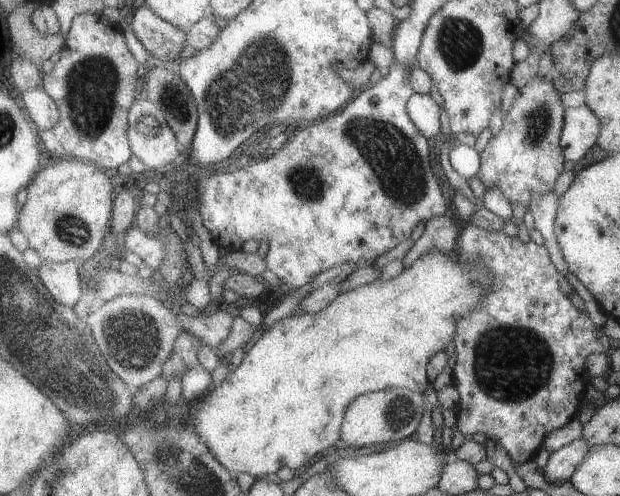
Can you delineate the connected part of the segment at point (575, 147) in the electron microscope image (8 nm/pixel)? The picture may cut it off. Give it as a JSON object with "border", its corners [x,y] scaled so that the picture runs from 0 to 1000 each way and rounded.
{"border":[[[942,208],[932,218],[915,220],[911,238],[911,254],[905,272],[903,292],[908,298],[908,310],[913,325],[929,331],[935,327],[948,310],[952,298],[963,294],[965,278],[969,270],[969,244],[965,234]]]}

